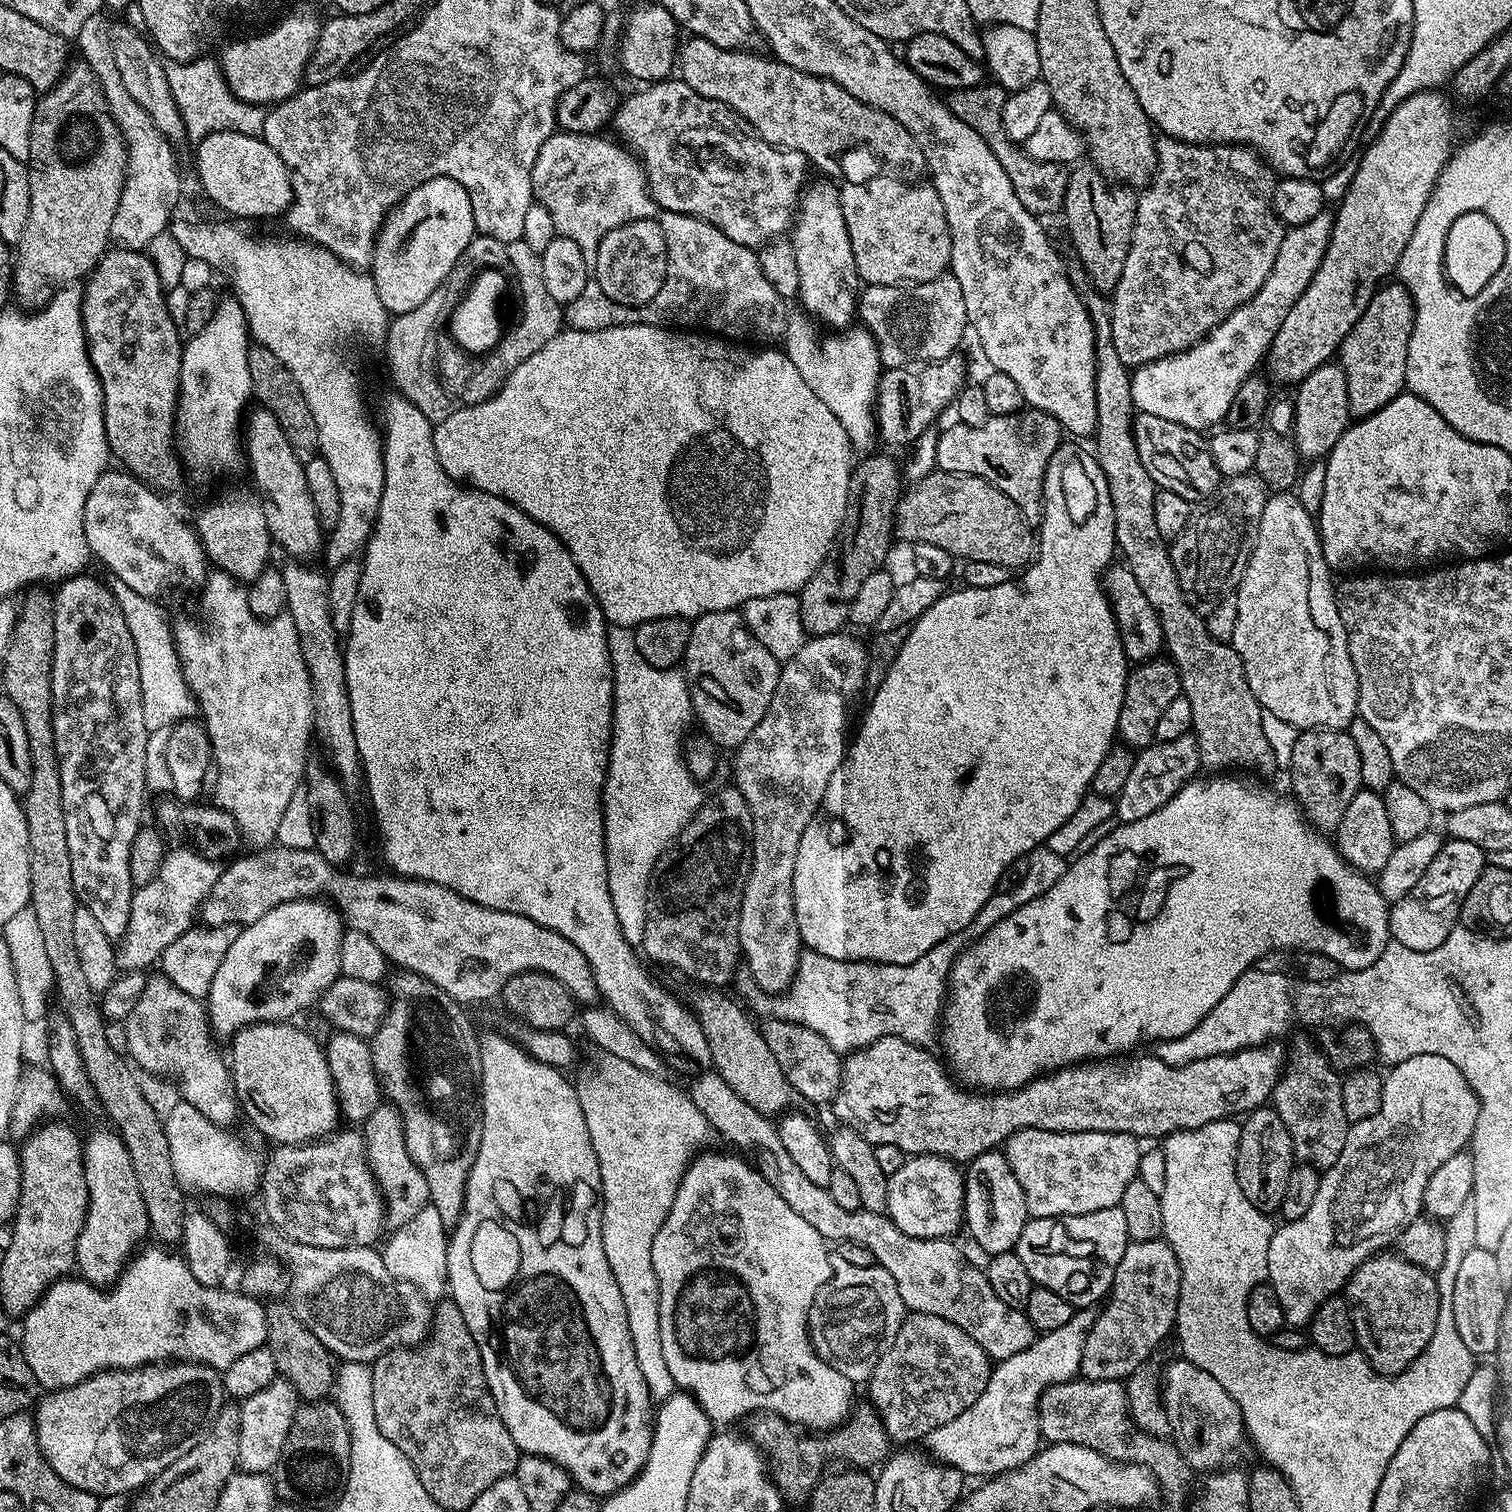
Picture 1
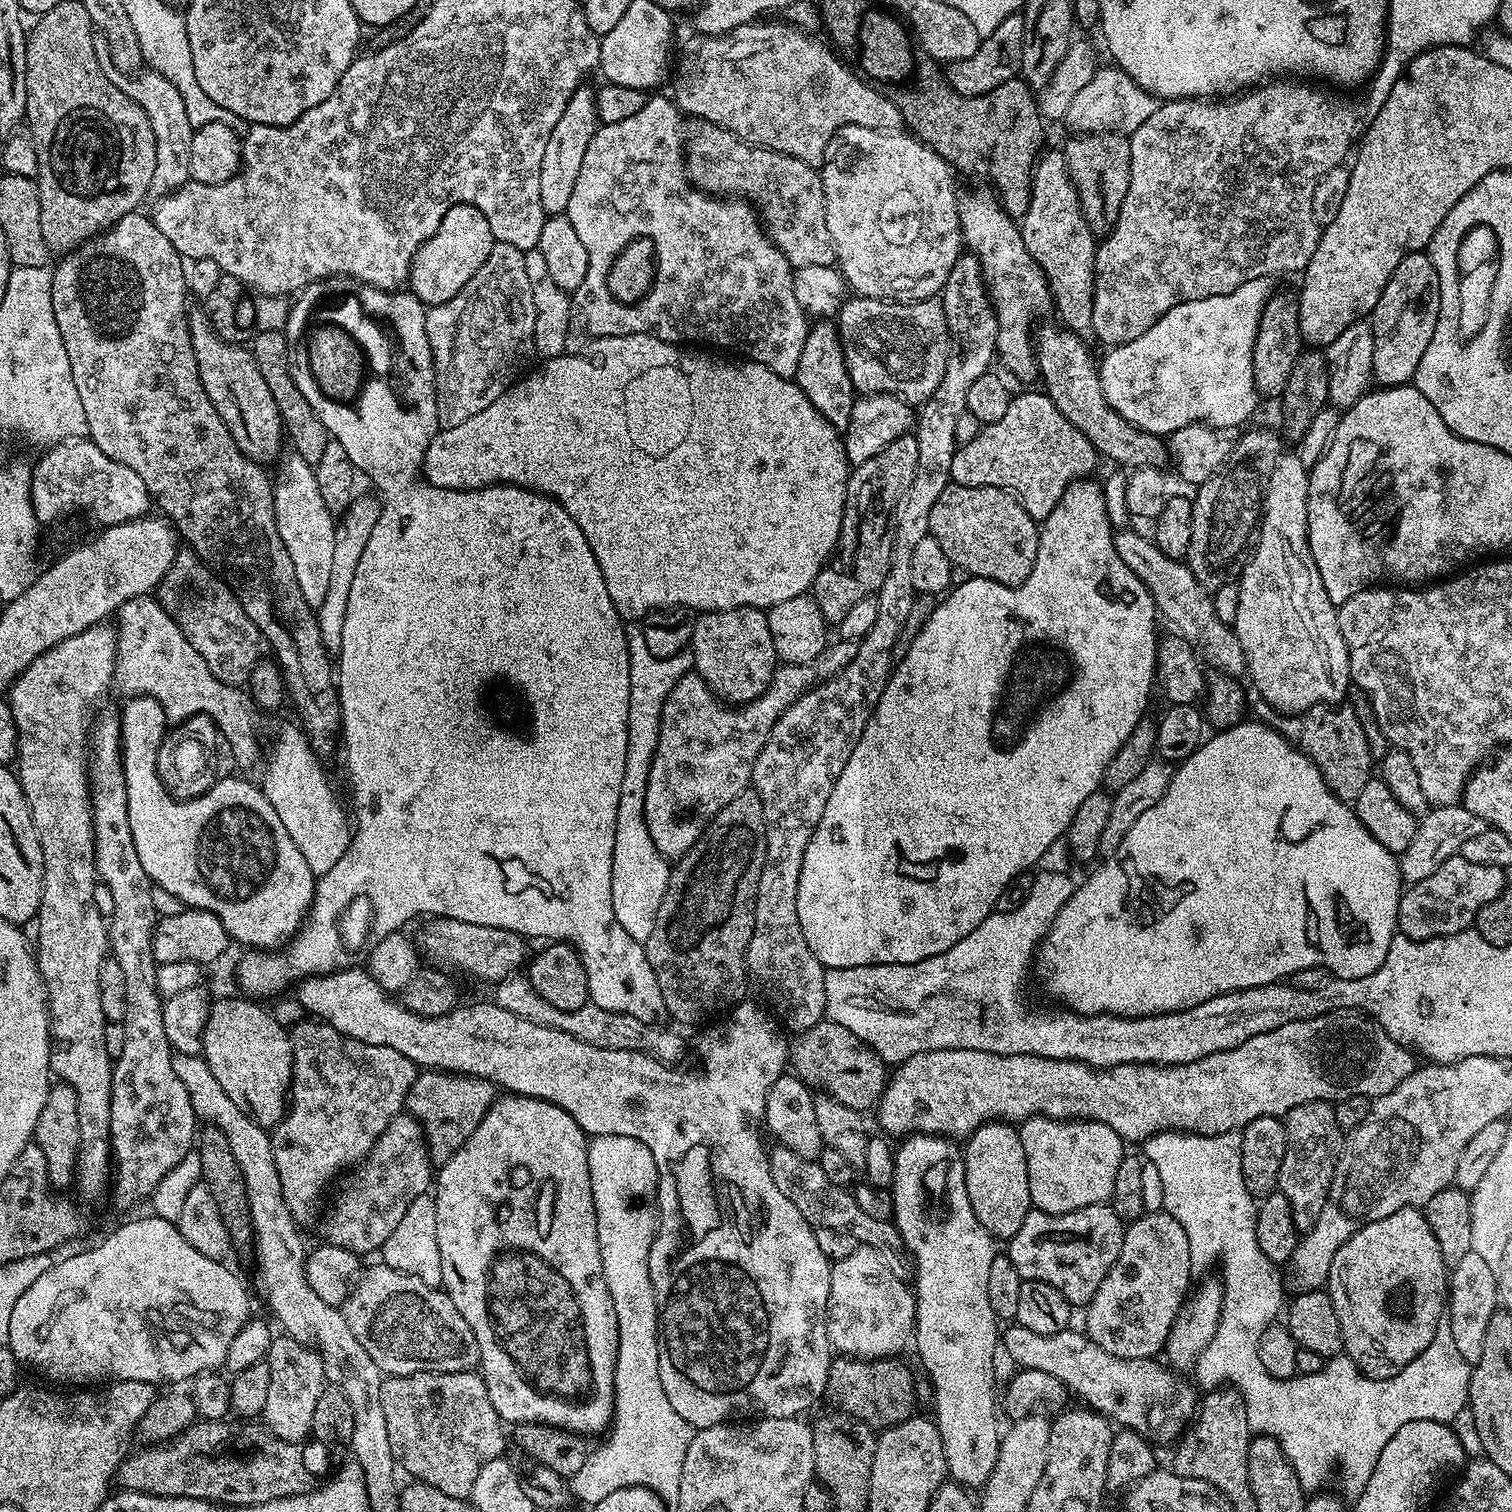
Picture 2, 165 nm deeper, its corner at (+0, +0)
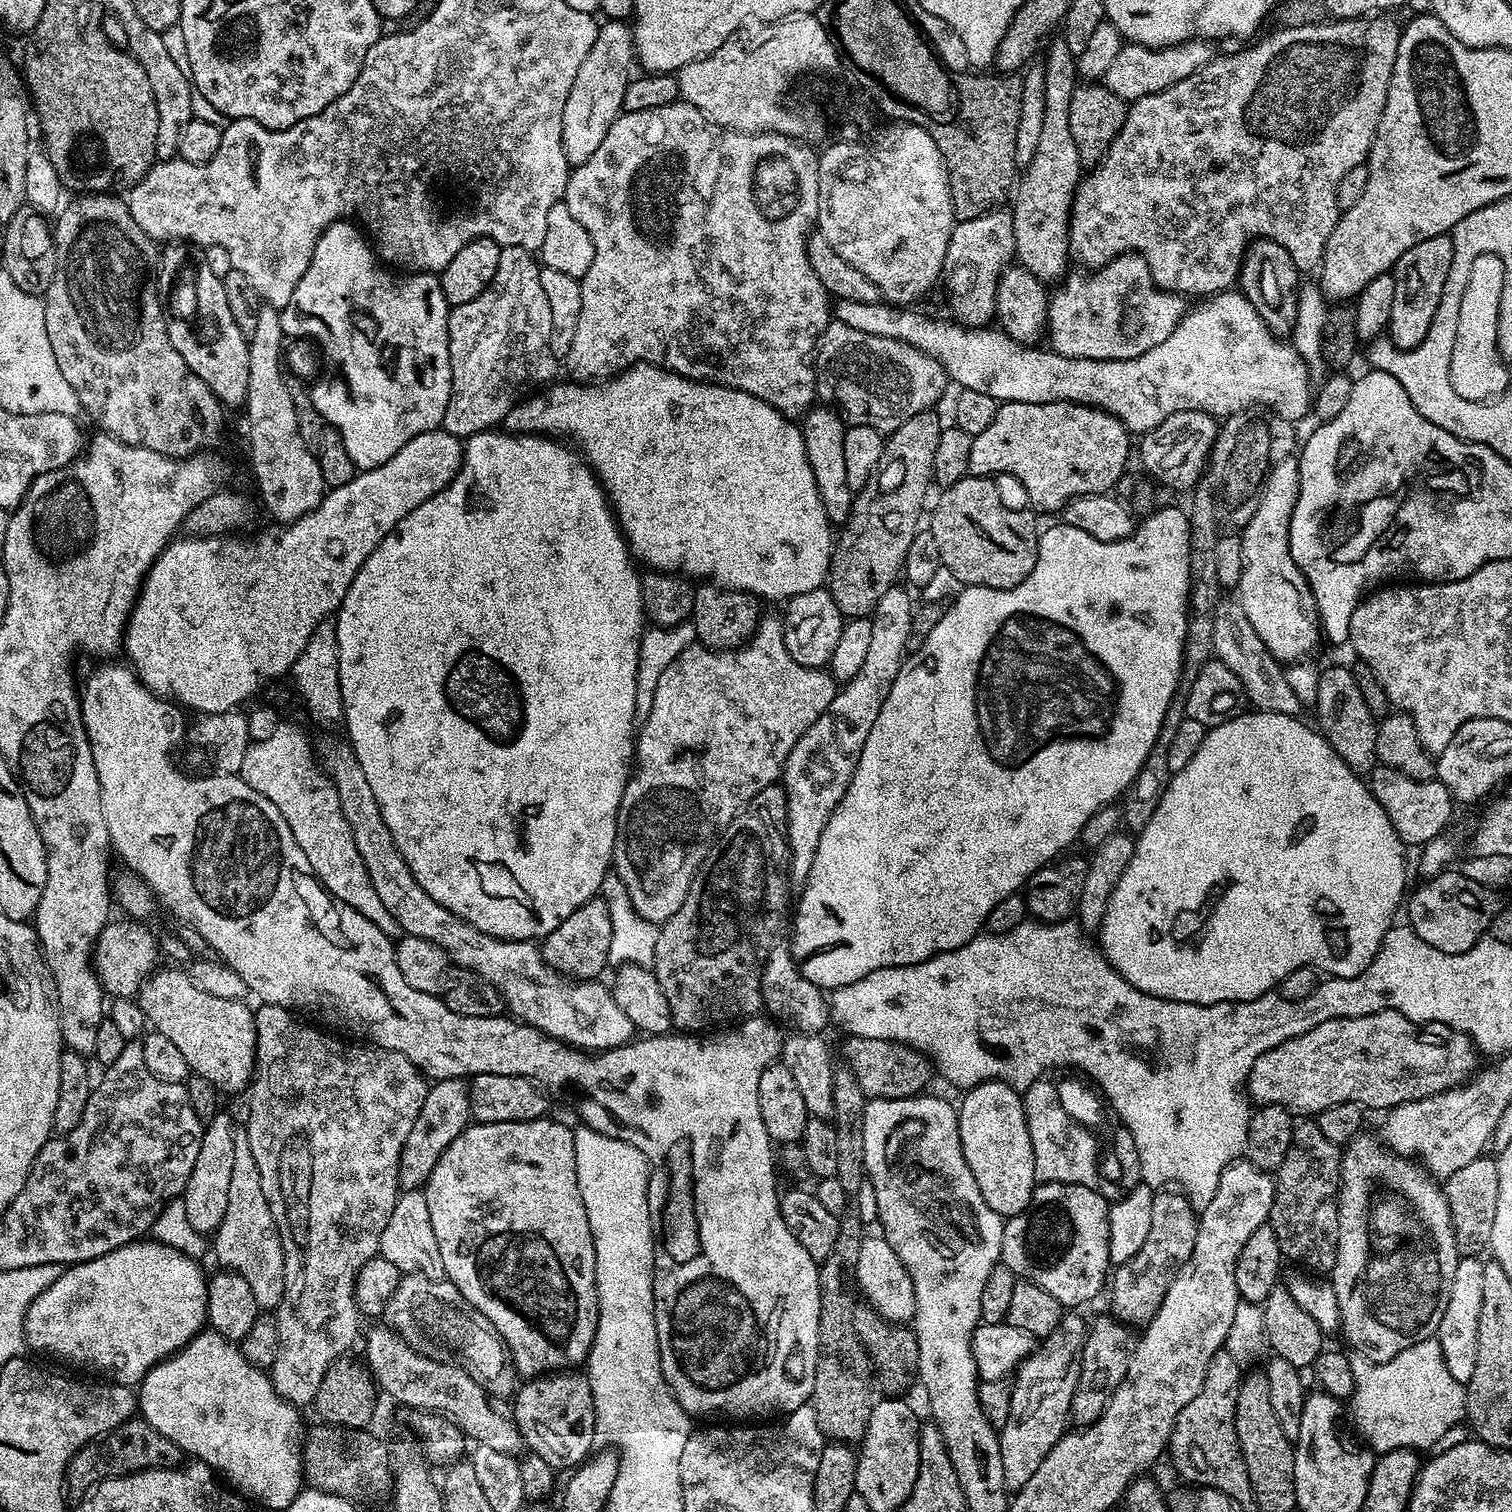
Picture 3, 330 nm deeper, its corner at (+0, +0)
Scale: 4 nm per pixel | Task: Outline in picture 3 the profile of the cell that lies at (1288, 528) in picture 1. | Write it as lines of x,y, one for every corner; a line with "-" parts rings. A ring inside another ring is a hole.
1295,455
1268,469
1268,477
1260,491
1258,510
1254,518
1239,533
1242,542
1242,578
1238,599
1250,626
1258,630
1258,638
1266,642
1273,660
1303,661
1322,644
1320,611
1308,585
1308,579
1290,554
1290,522
1300,493
1300,462

